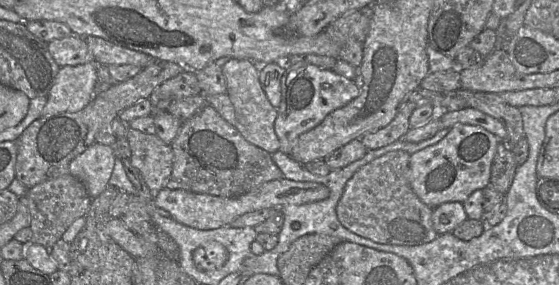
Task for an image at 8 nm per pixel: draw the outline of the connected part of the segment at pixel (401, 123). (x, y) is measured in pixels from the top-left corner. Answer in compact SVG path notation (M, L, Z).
M413 101L404 102L394 119L387 126L368 133L361 138L363 146L368 151L375 150L401 139L411 128L409 118L416 107Z

